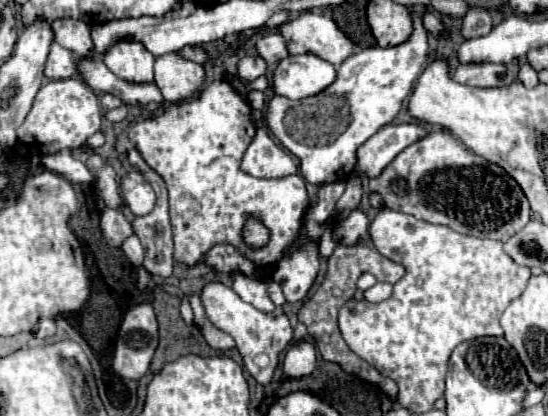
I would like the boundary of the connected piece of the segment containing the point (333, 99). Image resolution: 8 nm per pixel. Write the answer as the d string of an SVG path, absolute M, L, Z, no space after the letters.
M414 16L414 32L408 38L408 42L394 46L394 48L374 46L374 48L364 48L364 50L356 52L344 64L338 66L336 82L330 88L326 88L324 92L320 92L312 98L304 98L304 100L290 100L290 98L284 98L284 96L274 96L270 100L268 126L274 132L274 136L294 156L300 158L300 172L306 178L306 182L322 186L322 184L328 184L328 182L344 182L344 180L350 178L350 174L354 172L354 166L356 166L356 150L370 136L374 136L382 126L390 124L398 116L404 100L412 92L416 78L424 70L426 58L428 58L426 34L428 32L424 30L420 16Z

